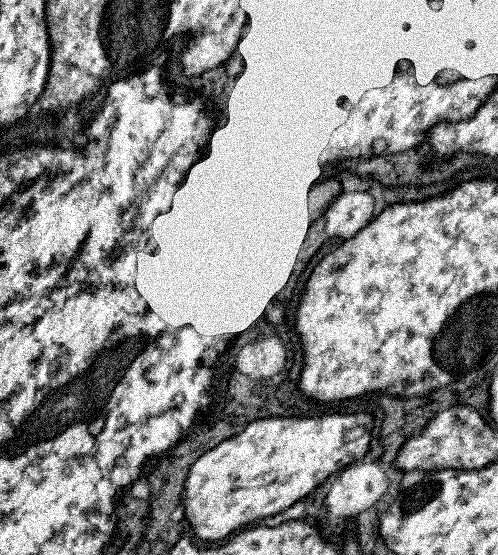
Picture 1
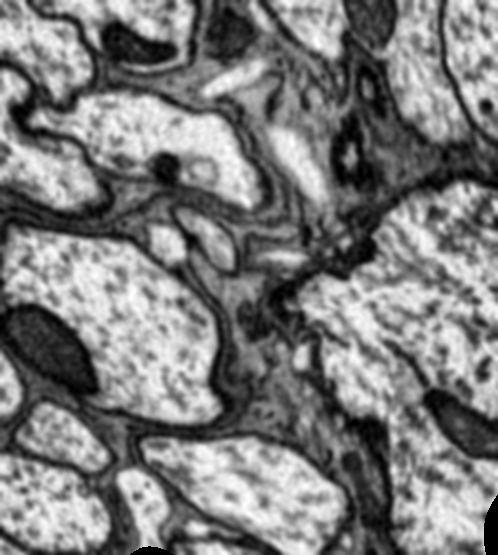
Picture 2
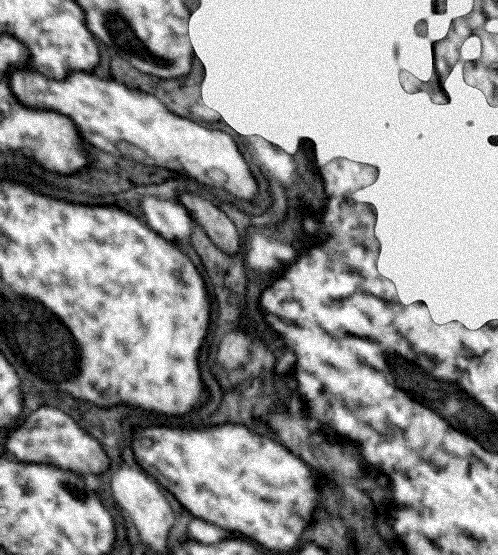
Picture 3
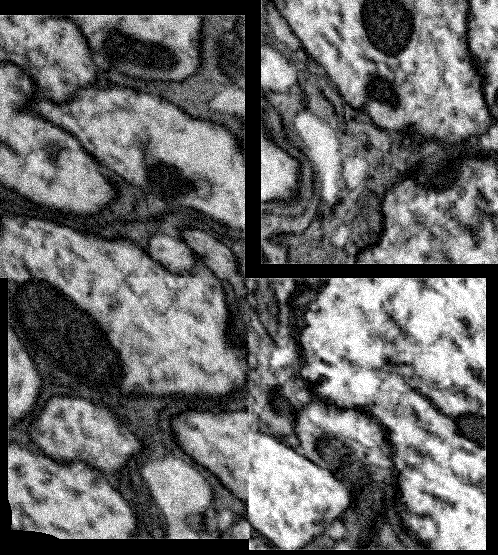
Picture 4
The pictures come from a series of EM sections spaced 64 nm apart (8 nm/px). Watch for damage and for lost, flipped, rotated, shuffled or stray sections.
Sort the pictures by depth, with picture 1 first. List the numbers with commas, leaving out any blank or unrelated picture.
1, 3, 2, 4

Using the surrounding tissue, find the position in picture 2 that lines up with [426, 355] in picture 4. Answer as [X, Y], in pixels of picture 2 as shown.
[448, 358]

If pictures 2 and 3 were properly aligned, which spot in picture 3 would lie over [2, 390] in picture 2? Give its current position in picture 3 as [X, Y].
[5, 402]

